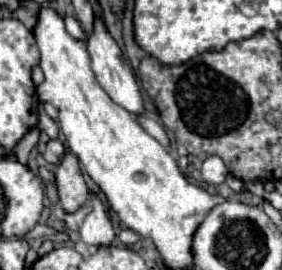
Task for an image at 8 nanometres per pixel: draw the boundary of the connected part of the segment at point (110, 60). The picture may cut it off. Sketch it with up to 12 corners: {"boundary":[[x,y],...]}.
{"boundary":[[102,18],[86,40],[104,92],[130,114],[144,114],[132,66]]}

